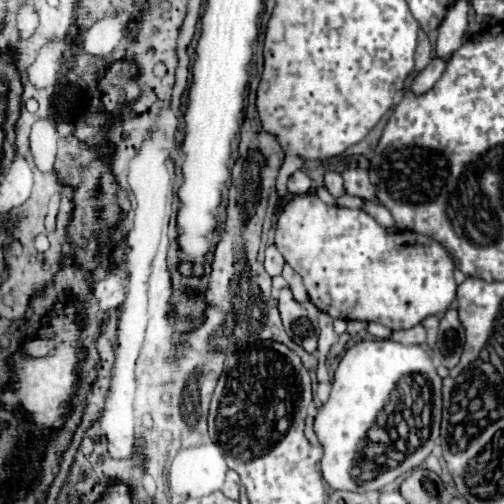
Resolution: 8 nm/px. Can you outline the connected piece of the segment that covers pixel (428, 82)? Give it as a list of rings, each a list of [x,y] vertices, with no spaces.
[[[432,58],[432,62],[430,62],[422,72],[418,72],[418,74],[414,76],[414,80],[412,80],[410,86],[408,86],[408,92],[420,96],[420,94],[432,90],[432,86],[436,84],[436,80],[438,80],[440,74],[444,72],[444,68],[446,68],[446,62],[444,62],[444,60]]]

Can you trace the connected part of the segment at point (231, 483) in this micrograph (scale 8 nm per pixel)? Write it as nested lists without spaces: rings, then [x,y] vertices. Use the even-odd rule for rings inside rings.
[[[228,470],[228,476],[222,484],[222,492],[228,496],[228,498],[238,498],[238,488],[240,488],[240,476],[234,472],[234,470]]]

